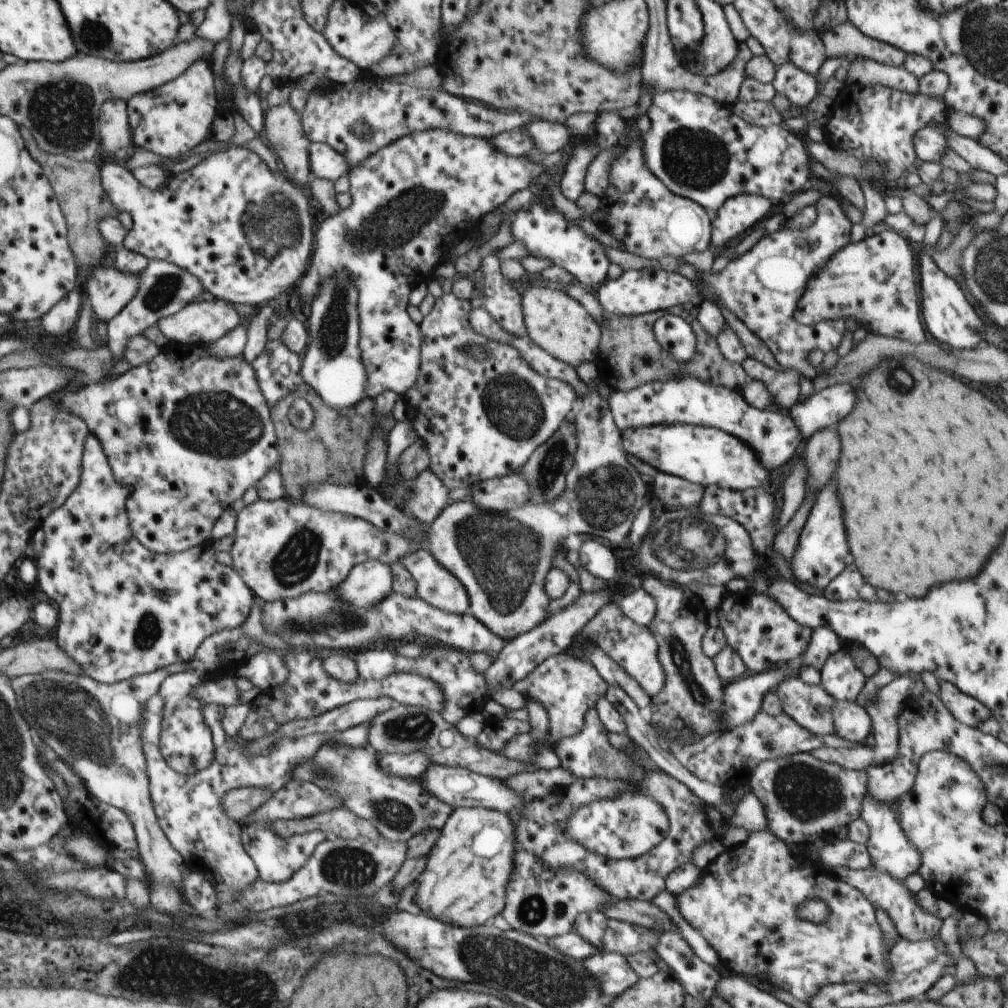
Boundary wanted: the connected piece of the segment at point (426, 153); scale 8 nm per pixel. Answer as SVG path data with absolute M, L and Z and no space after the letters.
M434 128L406 134L390 142L348 172L353 204L320 224L310 268L300 282L300 294L302 300L310 304L314 296L318 296L320 282L330 278L336 270L348 270L358 288L360 351L367 373L365 391L369 398L374 399L385 391L403 397L418 379L421 335L419 326L412 322L407 312L408 294L412 288L435 277L435 269L448 262L448 252L456 240L479 230L483 217L502 206L516 192L530 188L534 178L544 181L544 172L543 165L532 162L527 156L508 156L500 152L490 138L462 136Z

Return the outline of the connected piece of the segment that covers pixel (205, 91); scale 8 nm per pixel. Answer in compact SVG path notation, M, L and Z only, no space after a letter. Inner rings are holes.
M208 56L198 58L184 70L175 81L168 82L150 93L136 94L127 102L130 116L132 140L140 149L160 154L160 156L178 157L212 137L215 124L217 99Z

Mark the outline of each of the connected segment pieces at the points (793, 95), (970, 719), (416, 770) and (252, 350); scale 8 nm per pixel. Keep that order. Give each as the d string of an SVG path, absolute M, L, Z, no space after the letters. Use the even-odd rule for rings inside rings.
M794 62L776 67L772 86L774 93L786 96L790 103L802 109L807 108L820 93L815 77L795 66Z
M940 681L940 687L941 702L959 722L966 726L978 727L980 722L988 717L988 708L984 708L972 696L960 692L950 682Z
M410 752L410 754L379 754L380 768L388 770L388 774L396 774L411 780L422 776L430 766L430 756L424 752Z
M272 303L260 307L258 314L252 318L247 330L247 342L242 354L242 358L253 364L259 358L267 342L267 329L270 327L269 318L275 312Z

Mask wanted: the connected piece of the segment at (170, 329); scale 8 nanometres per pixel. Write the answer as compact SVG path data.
M210 300L210 302L192 302L186 308L172 316L163 317L158 323L158 328L170 342L186 344L211 344L234 330L240 324L240 316L236 306L226 300Z

